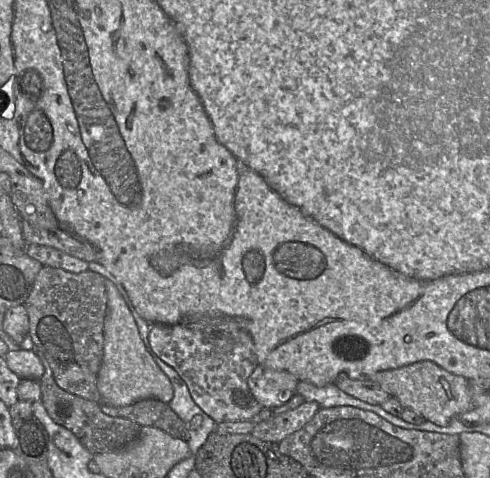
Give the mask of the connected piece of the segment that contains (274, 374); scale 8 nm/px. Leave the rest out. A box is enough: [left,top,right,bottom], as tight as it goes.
[248,365,300,408]

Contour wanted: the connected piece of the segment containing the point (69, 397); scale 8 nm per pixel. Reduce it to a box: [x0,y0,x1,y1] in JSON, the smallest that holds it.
[35,352,141,456]

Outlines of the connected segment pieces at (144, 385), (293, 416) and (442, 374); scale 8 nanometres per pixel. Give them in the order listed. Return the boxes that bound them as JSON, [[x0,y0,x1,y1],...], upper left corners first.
[[97,279,174,408],[251,402,319,443],[369,360,473,427]]

